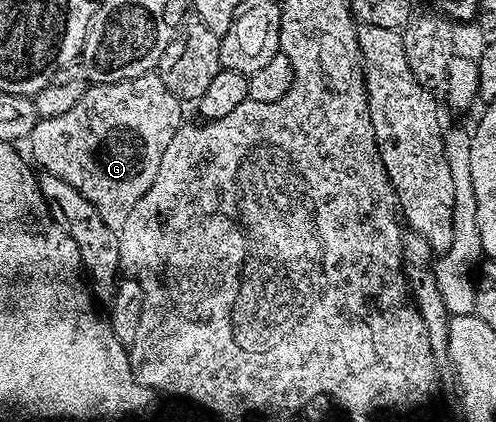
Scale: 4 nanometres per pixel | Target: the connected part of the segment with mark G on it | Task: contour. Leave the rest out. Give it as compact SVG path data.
M157 71L145 72L140 78L121 80L111 84L90 84L86 93L64 114L56 114L56 118L39 118L30 132L28 145L29 155L34 155L33 163L43 173L64 178L96 210L107 222L120 222L148 194L148 186L156 178L156 170L160 170L160 158L164 158L164 150L168 150L168 142L176 134L176 130L184 123L182 117L183 101L174 97L161 82Z

